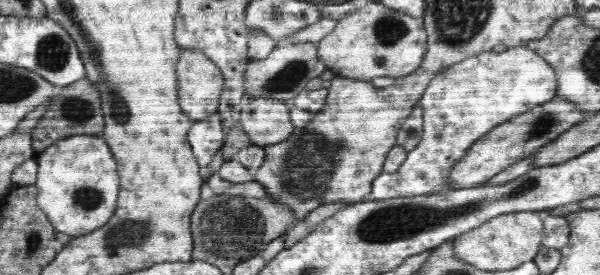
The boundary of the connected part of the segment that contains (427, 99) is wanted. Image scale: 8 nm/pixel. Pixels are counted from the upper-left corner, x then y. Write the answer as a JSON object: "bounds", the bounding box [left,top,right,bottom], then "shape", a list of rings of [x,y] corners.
{"bounds":[369,45,557,200],"shape":[[[527,45],[512,47],[503,52],[488,50],[466,57],[450,65],[443,73],[438,73],[420,98],[423,109],[423,136],[421,142],[409,152],[405,162],[396,172],[380,173],[373,182],[369,200],[418,196],[433,192],[448,191],[448,172],[452,164],[462,160],[468,148],[479,138],[487,135],[500,124],[507,123],[516,116],[524,115],[541,104],[550,103],[557,96],[557,78],[555,68],[548,61],[529,49]]]}

